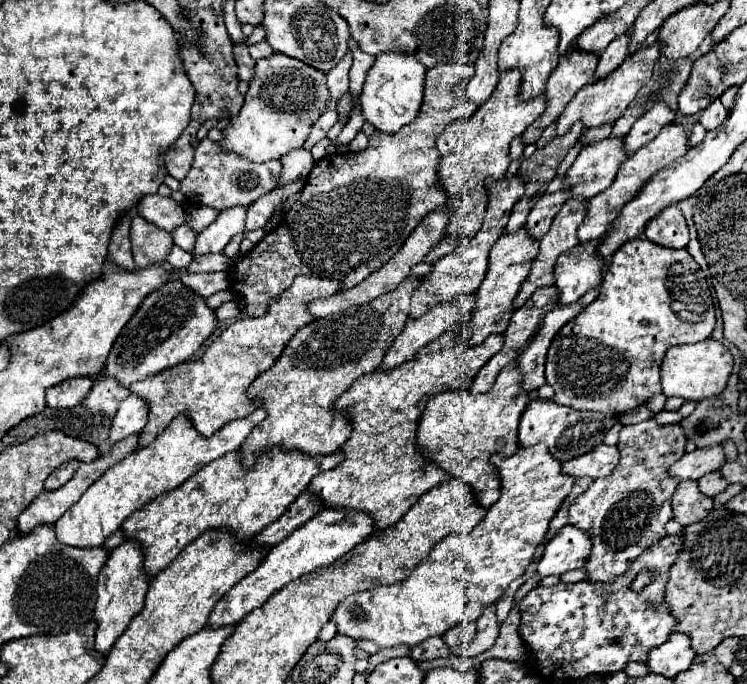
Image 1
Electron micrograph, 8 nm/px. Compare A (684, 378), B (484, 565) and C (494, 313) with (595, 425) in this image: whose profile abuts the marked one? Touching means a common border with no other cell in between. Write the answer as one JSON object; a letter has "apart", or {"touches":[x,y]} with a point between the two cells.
{"A":"apart","B":{"touches":[546,447]},"C":"apart"}

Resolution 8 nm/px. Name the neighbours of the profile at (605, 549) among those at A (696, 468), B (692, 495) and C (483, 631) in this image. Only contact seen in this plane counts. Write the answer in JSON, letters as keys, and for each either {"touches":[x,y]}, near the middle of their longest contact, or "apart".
{"A":{"touches":[673,464]},"B":{"touches":[670,501]},"C":"apart"}

